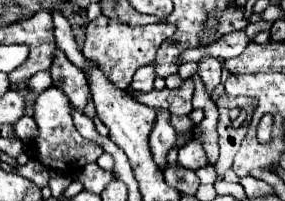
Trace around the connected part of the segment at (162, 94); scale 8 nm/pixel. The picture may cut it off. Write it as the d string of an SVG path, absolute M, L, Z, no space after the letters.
M186 79L182 83L182 87L178 89L152 89L148 93L140 93L138 99L140 103L148 105L148 107L154 107L154 109L168 109L172 115L188 115L192 111L192 93L194 93L194 81L192 79Z

